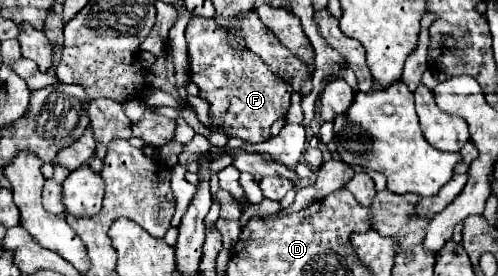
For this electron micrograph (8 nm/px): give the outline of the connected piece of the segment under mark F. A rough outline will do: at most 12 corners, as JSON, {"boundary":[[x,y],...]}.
{"boundary":[[214,18],[186,28],[212,128],[264,142],[292,88]]}

